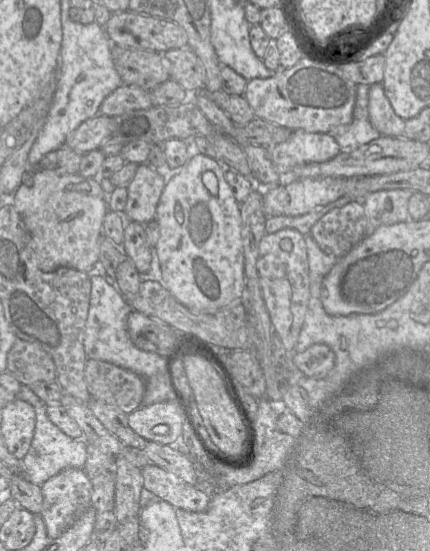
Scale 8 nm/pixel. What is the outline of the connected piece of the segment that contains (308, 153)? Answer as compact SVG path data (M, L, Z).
M300 129L293 130L286 141L266 149L279 174L287 174L297 165L329 161L341 152L329 133L310 133Z

